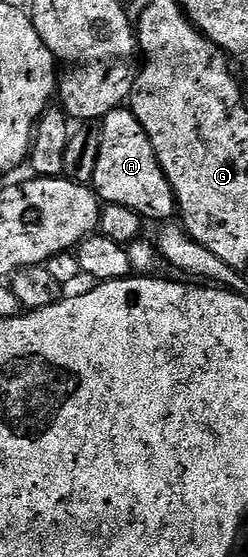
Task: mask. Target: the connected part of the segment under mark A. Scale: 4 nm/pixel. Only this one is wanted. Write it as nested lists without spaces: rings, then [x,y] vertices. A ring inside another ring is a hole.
[[[129,107],[112,110],[101,121],[102,149],[96,162],[92,187],[99,201],[131,208],[139,216],[150,220],[166,220],[175,215],[174,191],[158,161],[149,134],[140,126]]]

